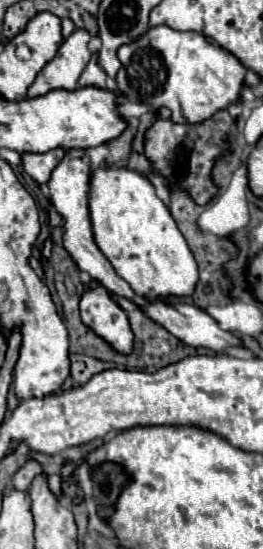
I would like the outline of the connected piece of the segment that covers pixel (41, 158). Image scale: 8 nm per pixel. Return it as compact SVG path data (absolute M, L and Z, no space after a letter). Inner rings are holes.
M52 149L46 153L22 153L22 165L24 171L36 183L46 183L50 179L52 169L60 163L62 157L64 157L64 149Z

